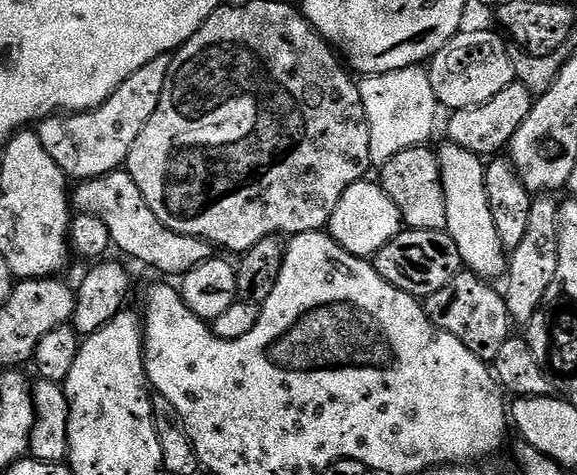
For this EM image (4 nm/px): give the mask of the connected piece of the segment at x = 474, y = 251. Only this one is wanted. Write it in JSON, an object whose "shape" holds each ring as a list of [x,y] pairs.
{"shape":[[[449,141],[443,144],[442,148],[437,148],[436,154],[444,185],[444,205],[448,209],[446,231],[460,251],[465,270],[472,271],[487,281],[501,280],[508,270],[508,255],[496,233],[496,221],[492,217],[488,201],[486,163],[483,156],[472,153],[460,145]]]}

